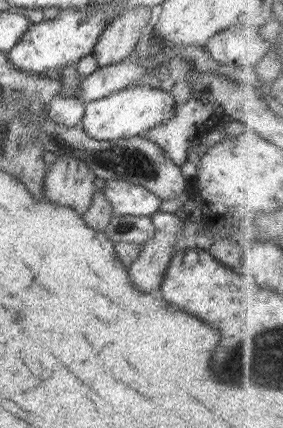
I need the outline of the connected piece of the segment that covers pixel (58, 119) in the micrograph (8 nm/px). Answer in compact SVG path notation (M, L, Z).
M60 92L47 97L48 115L56 123L65 126L78 126L85 112L85 104L78 96L68 96Z

